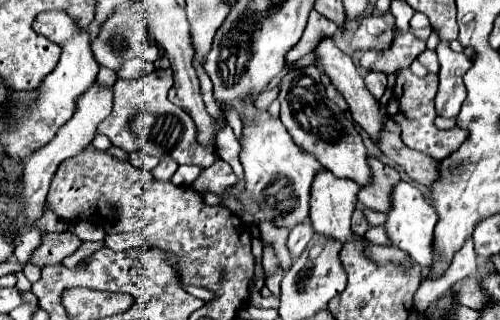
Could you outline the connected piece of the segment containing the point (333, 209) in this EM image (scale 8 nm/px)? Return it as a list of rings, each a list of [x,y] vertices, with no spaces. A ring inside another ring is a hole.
[[[321,171],[319,177],[315,177],[311,185],[311,221],[317,235],[335,239],[343,245],[353,241],[363,241],[363,237],[357,237],[349,227],[351,215],[357,207],[357,191],[359,191],[359,185],[355,185],[355,181],[337,179],[331,171]]]

